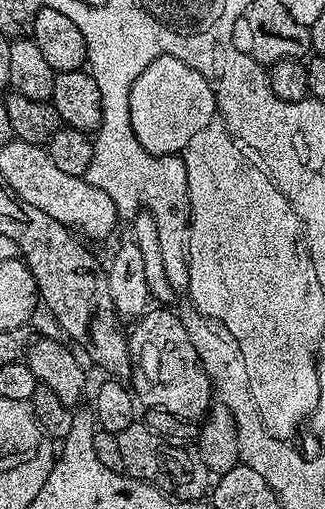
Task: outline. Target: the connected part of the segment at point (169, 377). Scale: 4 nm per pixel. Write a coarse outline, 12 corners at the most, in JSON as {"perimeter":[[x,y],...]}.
{"perimeter":[[148,309],[127,335],[144,408],[206,416],[210,377],[182,318]]}

